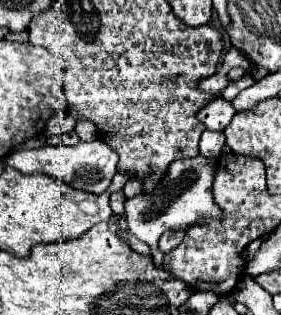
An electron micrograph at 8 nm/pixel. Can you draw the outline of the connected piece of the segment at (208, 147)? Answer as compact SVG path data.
M205 131L201 135L201 155L209 159L219 159L223 145L225 145L223 131Z

